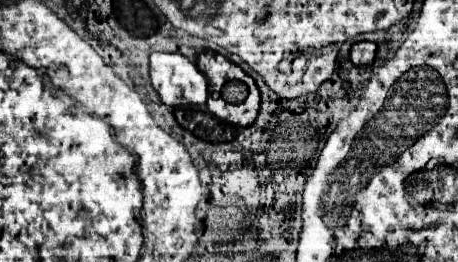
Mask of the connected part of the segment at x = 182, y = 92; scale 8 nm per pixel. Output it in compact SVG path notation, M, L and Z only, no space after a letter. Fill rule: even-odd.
M154 51L150 55L150 77L162 103L170 107L202 107L208 99L208 79L180 53Z

